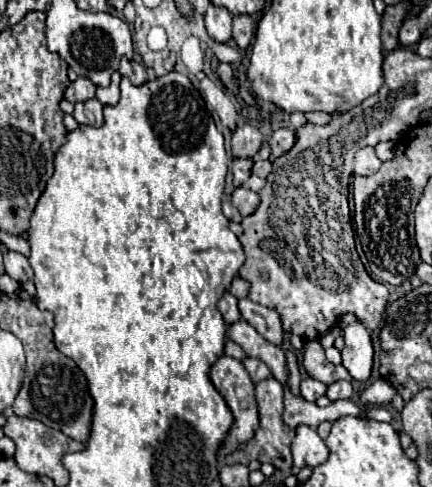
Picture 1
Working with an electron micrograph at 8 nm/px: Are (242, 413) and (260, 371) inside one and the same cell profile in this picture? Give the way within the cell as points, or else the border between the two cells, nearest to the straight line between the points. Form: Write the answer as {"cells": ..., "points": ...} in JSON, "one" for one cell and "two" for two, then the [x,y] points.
{"cells":"two","points":[[242,361],[251,381],[255,384]]}

